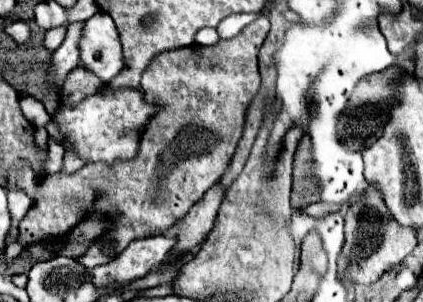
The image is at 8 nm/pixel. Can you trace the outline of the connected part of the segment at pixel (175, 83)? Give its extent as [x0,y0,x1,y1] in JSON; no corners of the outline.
[18,16,270,270]

